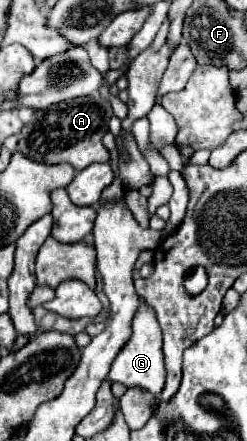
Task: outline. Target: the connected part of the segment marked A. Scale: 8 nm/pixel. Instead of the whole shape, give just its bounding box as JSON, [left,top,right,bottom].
[17,94,111,172]

